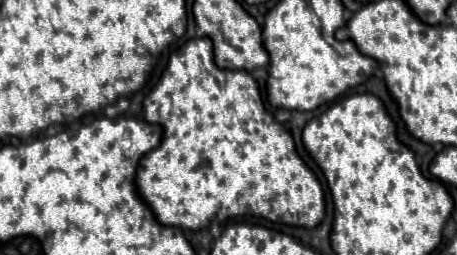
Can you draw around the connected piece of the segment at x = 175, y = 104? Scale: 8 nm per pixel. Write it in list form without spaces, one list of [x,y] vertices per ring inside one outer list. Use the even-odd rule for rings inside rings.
[[[191,39],[169,57],[159,83],[143,101],[143,119],[163,125],[163,139],[155,153],[141,157],[135,185],[139,197],[151,207],[161,225],[199,231],[213,219],[253,215],[271,223],[311,229],[323,219],[325,197],[321,183],[303,165],[289,131],[265,111],[259,85],[247,71],[217,69],[211,39]]]

